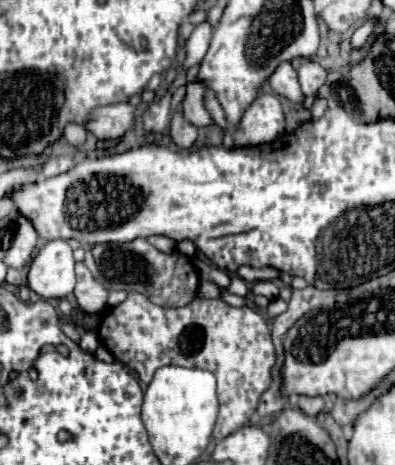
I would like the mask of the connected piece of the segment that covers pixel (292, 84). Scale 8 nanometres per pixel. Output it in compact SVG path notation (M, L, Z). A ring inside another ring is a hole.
M282 62L268 78L272 90L280 96L286 96L288 100L292 102L302 102L304 94L300 90L300 84L298 84L298 76L296 76L296 70L290 62Z

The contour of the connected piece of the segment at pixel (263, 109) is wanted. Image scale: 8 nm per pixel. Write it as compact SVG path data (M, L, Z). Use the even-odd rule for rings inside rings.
M258 94L256 100L242 114L234 132L234 146L266 144L284 132L284 114L278 96Z

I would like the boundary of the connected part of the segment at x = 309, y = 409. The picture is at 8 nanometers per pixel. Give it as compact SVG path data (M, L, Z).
M300 396L298 406L300 406L302 412L306 412L310 416L316 416L324 410L324 398L320 398L320 396L314 396L314 398L312 396Z

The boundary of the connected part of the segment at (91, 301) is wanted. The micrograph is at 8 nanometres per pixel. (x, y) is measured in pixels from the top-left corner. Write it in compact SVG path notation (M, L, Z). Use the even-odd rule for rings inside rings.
M76 262L76 288L74 288L74 296L78 300L78 306L84 312L96 314L96 312L102 312L106 308L106 298L108 298L106 288L98 280L92 278L90 270L82 262Z

